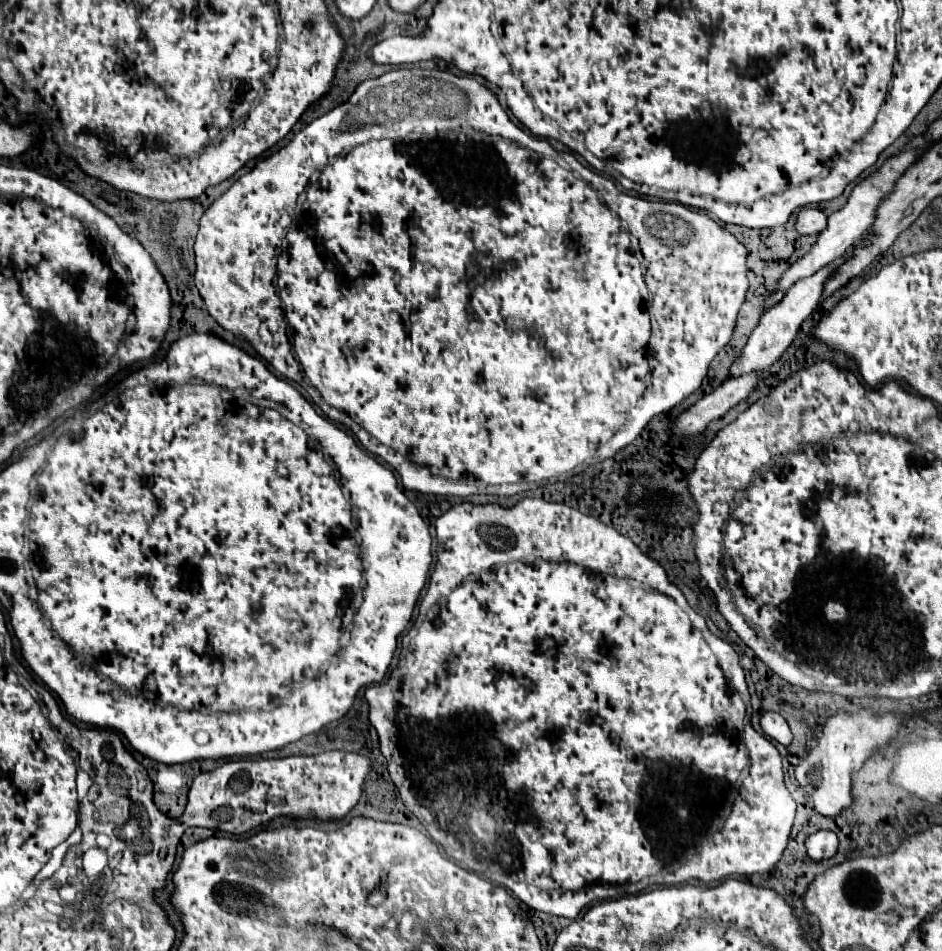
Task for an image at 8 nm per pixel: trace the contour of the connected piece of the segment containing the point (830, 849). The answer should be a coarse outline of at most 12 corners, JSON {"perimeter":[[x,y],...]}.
{"perimeter":[[832,831],[808,835],[806,849],[814,861],[838,851]]}

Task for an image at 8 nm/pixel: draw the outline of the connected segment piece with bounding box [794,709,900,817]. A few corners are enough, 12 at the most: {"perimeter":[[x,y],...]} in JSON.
{"perimeter":[[836,713],[794,775],[820,815],[852,805],[852,771],[898,715]]}

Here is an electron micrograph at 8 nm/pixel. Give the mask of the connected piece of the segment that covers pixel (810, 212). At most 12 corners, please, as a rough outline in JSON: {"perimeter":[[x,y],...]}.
{"perimeter":[[802,209],[798,235],[820,233],[828,217],[820,209]]}

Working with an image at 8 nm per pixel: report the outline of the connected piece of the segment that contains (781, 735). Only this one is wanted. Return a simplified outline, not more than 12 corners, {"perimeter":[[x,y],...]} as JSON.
{"perimeter":[[764,713],[760,725],[770,739],[784,747],[792,743],[786,719]]}

